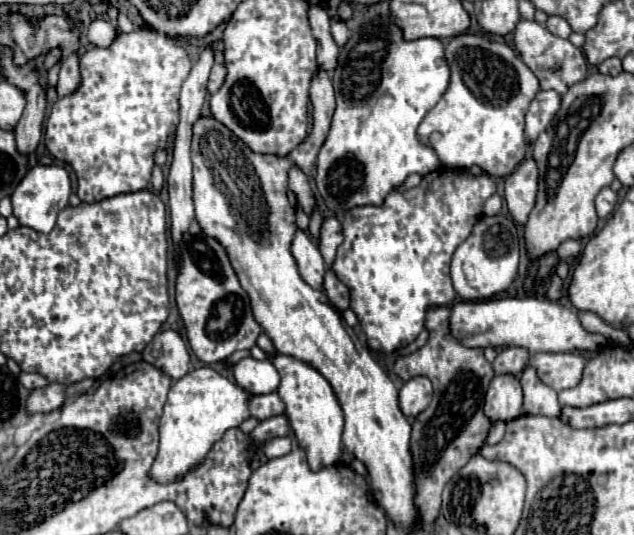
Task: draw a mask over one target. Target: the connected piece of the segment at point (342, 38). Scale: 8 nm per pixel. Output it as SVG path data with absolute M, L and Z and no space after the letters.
M332 21L332 37L334 37L334 41L340 45L340 47L344 47L346 45L346 41L348 41L348 27L346 27L346 23L338 23L338 21Z

